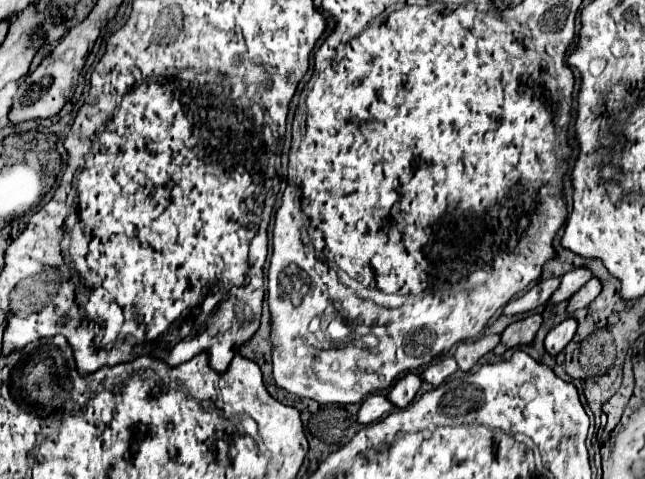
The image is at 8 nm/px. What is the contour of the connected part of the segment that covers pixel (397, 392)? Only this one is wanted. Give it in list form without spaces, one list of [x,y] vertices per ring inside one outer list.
[[[408,373],[390,389],[388,399],[392,403],[396,403],[396,407],[400,407],[400,409],[408,407],[414,401],[420,385],[422,385],[422,379],[418,375],[414,375],[414,373]]]

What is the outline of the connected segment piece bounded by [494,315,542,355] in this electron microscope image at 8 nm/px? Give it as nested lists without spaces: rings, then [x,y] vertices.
[[[528,315],[524,319],[518,319],[514,323],[510,323],[504,333],[502,333],[502,341],[498,343],[498,347],[494,349],[496,355],[502,355],[504,351],[508,351],[510,347],[518,347],[518,345],[526,345],[534,339],[536,331],[542,325],[542,317],[540,315]]]

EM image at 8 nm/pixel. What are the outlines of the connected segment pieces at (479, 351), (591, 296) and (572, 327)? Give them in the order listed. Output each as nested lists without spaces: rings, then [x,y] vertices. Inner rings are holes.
[[[488,335],[488,337],[482,337],[478,341],[466,341],[466,343],[460,343],[454,357],[458,361],[458,367],[462,371],[470,371],[480,357],[484,357],[486,353],[490,353],[496,343],[500,341],[500,335]]]
[[[592,277],[578,293],[572,295],[572,299],[570,299],[570,303],[568,303],[568,311],[574,313],[576,309],[588,307],[588,305],[596,299],[596,295],[600,295],[600,279]]]
[[[568,317],[566,321],[562,321],[560,325],[556,325],[548,335],[546,335],[546,341],[544,341],[544,347],[550,355],[558,355],[568,343],[570,339],[574,337],[576,333],[576,319],[574,317]]]

